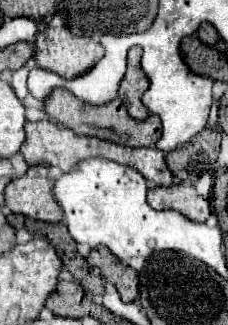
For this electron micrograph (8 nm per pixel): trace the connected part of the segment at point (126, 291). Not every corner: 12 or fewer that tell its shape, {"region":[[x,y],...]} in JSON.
{"region":[[104,246],[88,254],[88,264],[112,282],[124,302],[138,294],[136,270],[124,266]]}

